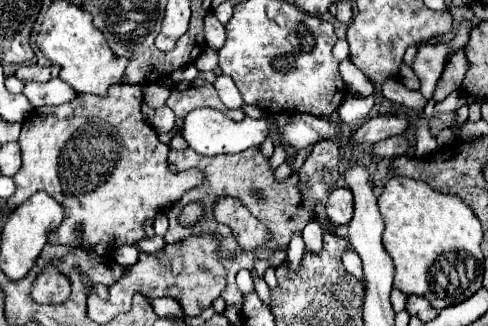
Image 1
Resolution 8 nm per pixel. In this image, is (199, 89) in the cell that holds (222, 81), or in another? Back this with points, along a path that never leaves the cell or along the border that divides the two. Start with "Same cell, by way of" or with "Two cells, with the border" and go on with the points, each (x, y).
Two cells, with the border (213, 84), (226, 108), (243, 110)

